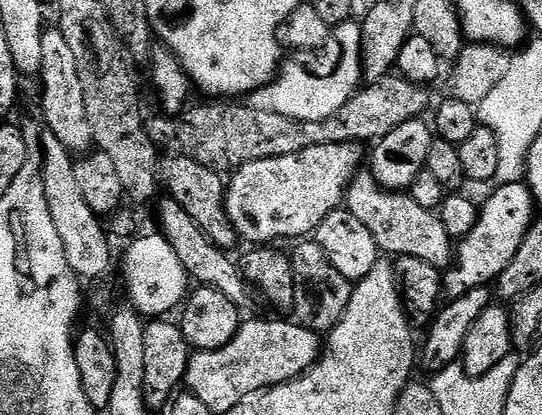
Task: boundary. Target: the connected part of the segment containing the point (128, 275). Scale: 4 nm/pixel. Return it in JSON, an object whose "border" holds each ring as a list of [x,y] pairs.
{"border":[[[154,231],[150,237],[144,235],[128,242],[129,250],[125,253],[125,289],[129,292],[128,304],[132,305],[142,318],[161,319],[174,309],[182,308],[183,302],[191,292],[191,278],[185,272],[179,255],[171,243],[160,232]]]}

